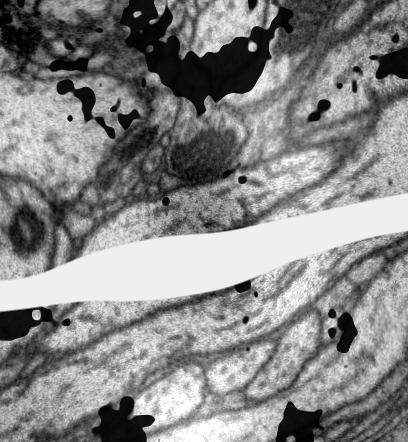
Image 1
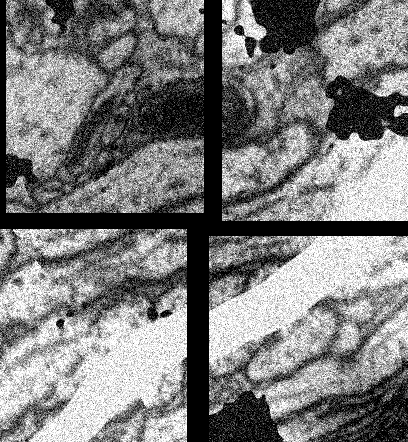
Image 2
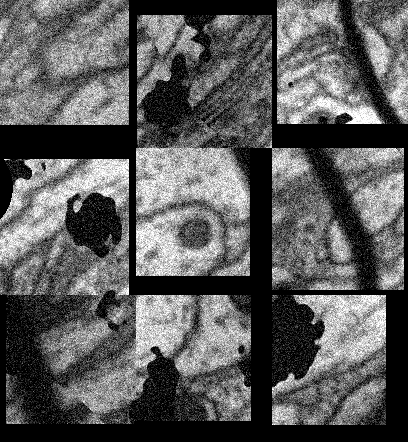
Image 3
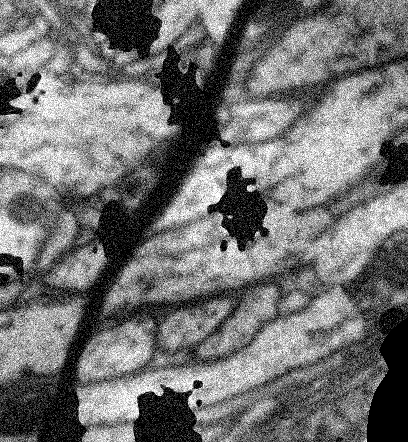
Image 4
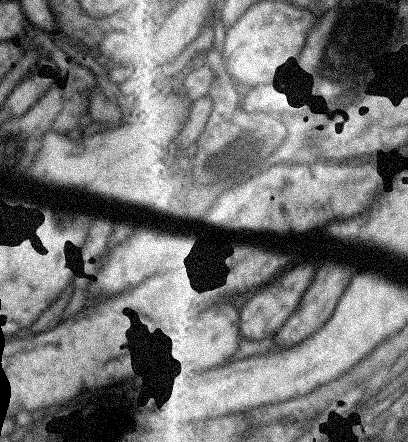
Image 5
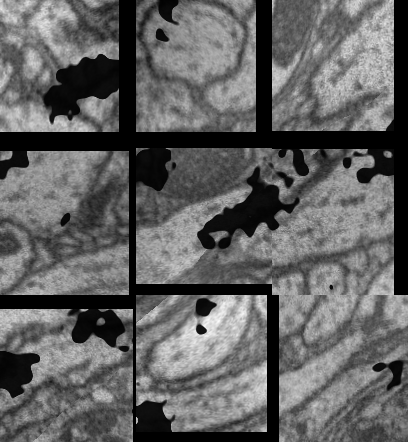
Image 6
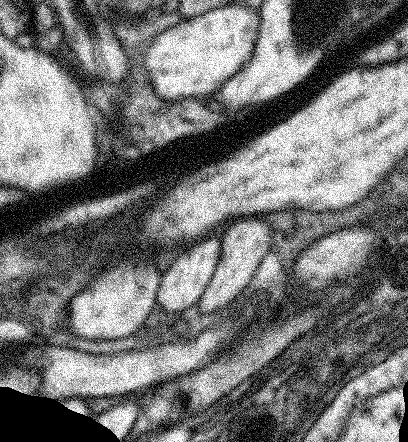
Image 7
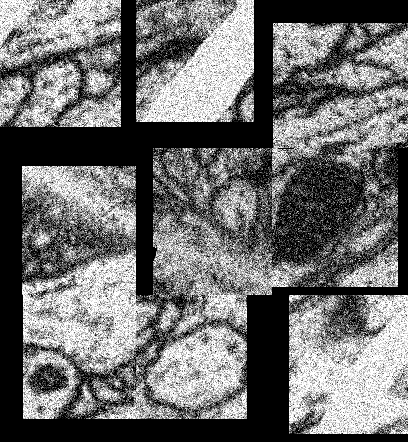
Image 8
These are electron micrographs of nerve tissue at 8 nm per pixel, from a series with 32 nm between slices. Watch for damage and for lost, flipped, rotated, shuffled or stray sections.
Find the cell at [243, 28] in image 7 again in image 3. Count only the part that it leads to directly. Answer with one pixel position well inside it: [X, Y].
[136, 336]

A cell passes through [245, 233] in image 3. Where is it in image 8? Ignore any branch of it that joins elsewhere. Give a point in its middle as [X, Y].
[358, 38]

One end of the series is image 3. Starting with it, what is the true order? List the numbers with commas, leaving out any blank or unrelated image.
3, 7, 6, 2, 8, 1, 4, 5

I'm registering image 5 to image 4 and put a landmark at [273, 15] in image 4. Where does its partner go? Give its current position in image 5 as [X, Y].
[353, 75]

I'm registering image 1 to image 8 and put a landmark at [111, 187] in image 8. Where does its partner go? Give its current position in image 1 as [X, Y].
[217, 124]

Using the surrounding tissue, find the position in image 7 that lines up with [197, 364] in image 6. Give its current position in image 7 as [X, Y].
[111, 331]

